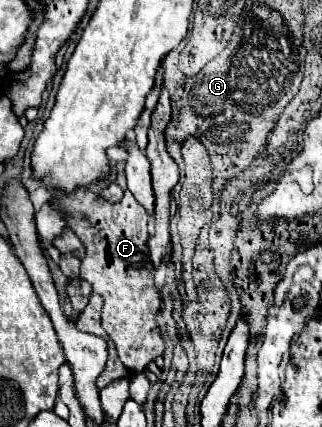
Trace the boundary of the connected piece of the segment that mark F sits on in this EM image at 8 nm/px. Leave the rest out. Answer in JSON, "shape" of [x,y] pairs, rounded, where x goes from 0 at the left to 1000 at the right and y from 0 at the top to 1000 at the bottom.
{"shape":[[[242,440],[217,459],[174,454],[161,478],[224,501],[217,529],[267,576],[248,651],[273,656],[292,684],[323,698],[317,768],[342,796],[354,796],[385,857],[416,876],[447,871],[472,843],[509,829],[509,796],[484,754],[484,735],[503,717],[503,689],[478,670],[478,623],[472,609],[460,609],[466,553],[453,539],[460,506],[447,501],[447,487],[398,445],[373,473],[348,478],[267,440]]]}

